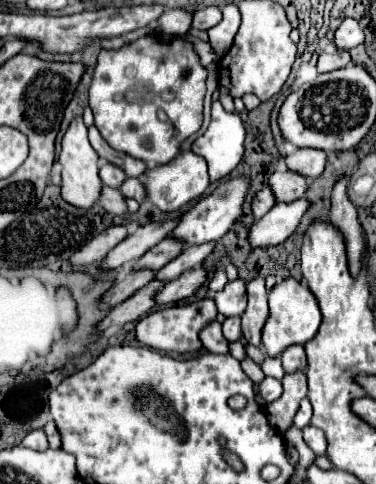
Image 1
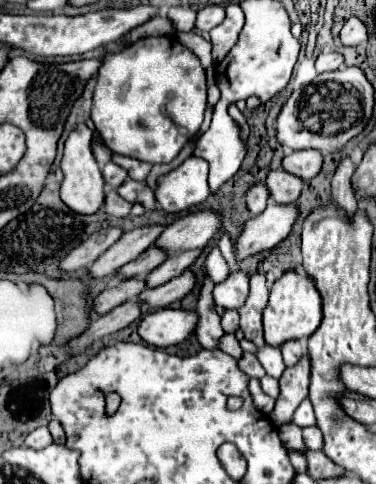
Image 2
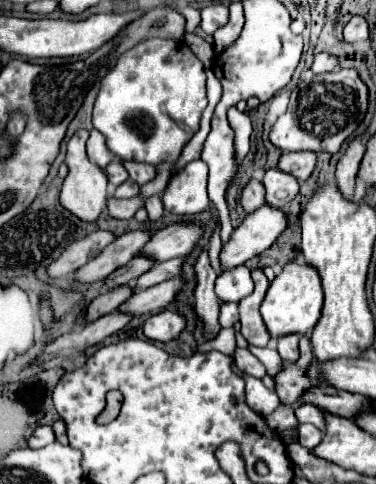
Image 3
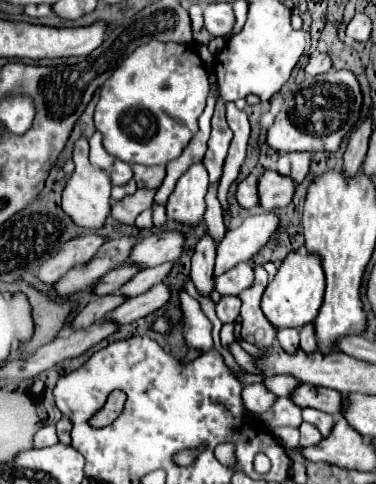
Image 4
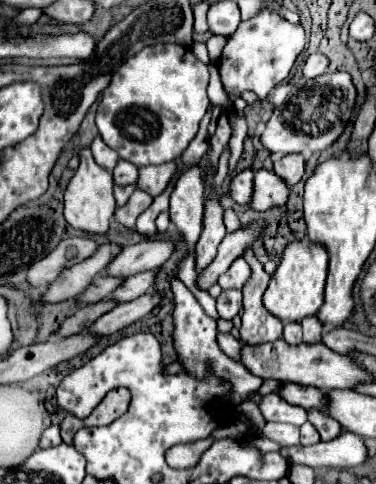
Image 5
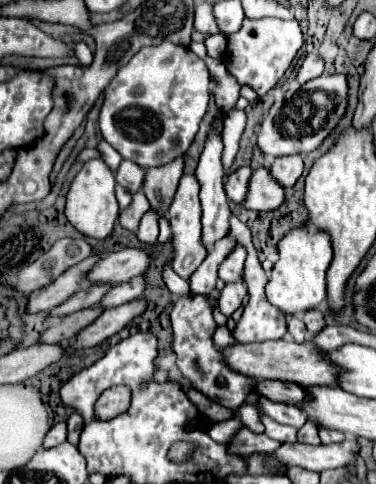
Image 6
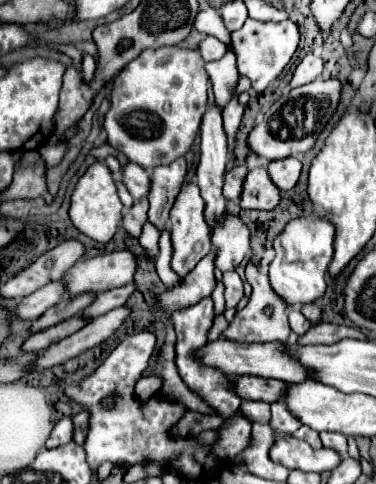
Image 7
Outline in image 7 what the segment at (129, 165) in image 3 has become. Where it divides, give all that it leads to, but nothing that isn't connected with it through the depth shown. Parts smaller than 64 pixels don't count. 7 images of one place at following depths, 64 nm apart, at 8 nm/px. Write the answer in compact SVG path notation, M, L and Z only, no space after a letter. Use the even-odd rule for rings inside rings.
M176 158L172 164L158 166L150 176L150 192L148 192L148 220L156 224L160 230L166 226L168 212L180 192L180 184L186 176L186 160Z

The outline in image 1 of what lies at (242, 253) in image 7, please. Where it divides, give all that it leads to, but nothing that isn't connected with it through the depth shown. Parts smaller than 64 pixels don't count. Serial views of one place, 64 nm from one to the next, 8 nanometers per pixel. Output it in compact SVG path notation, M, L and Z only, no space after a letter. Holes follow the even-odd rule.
M234 280L228 282L224 286L224 290L216 292L214 296L216 308L224 318L232 318L232 316L242 316L244 308L246 308L246 286L242 280Z

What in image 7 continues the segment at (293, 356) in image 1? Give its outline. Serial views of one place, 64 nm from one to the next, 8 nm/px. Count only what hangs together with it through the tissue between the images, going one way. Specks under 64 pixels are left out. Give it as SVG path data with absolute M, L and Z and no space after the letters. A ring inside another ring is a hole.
M292 308L290 310L290 314L288 314L288 318L290 318L290 328L292 328L292 332L296 334L296 336L304 336L306 332L308 332L308 320L300 314L300 310L298 308Z

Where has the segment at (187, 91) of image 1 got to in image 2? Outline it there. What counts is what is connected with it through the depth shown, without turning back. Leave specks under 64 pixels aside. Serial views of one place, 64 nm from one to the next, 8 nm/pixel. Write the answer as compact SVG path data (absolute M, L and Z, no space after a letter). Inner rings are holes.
M146 36L120 52L108 52L104 56L94 88L92 122L112 152L120 152L124 156L132 156L150 164L172 162L186 142L166 142L166 134L156 134L156 112L162 106L166 110L166 116L184 130L184 138L194 136L200 130L206 108L206 74L200 60L182 42L178 42L176 36Z

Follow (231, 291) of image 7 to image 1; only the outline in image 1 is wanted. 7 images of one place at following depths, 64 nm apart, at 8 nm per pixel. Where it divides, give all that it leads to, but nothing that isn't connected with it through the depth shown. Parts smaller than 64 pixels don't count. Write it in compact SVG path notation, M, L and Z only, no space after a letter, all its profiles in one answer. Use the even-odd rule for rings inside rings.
M226 318L222 324L222 332L224 338L228 342L238 342L242 338L242 330L240 330L240 318Z

